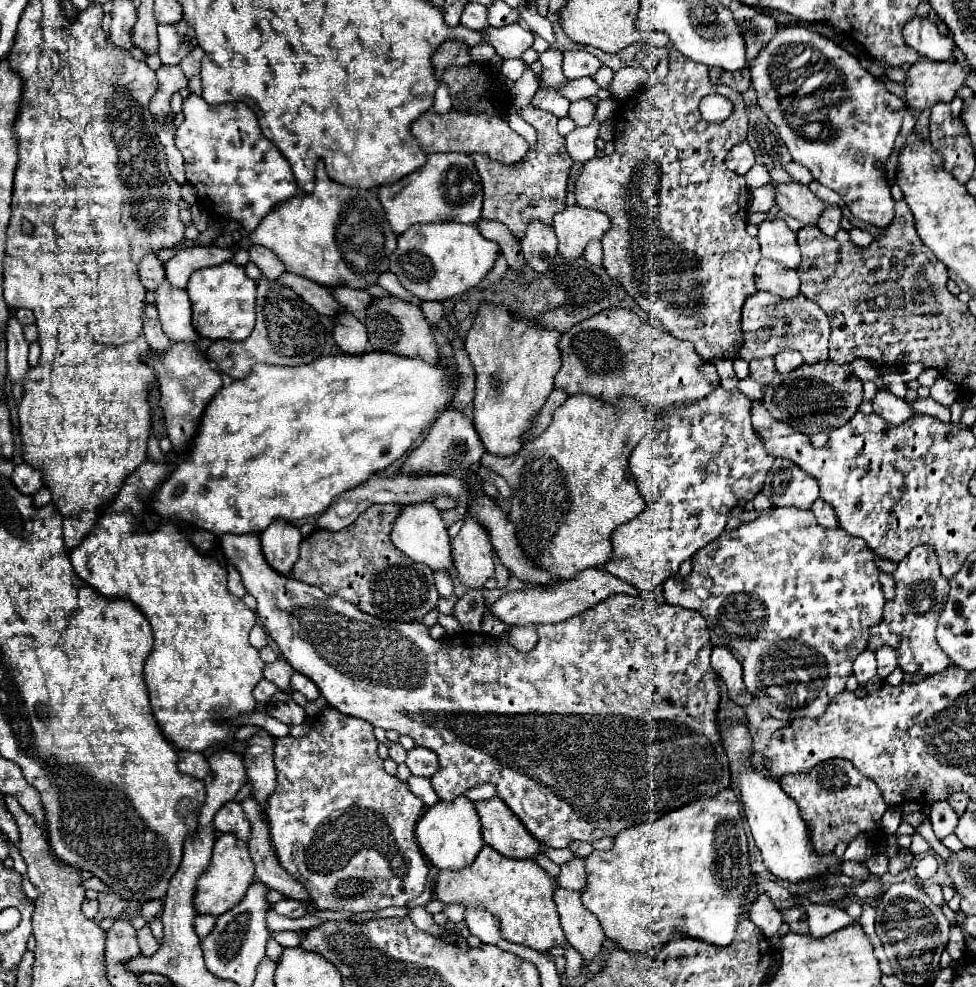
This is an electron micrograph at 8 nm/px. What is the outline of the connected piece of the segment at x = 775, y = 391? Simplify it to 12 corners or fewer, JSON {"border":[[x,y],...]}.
{"border":[[834,361],[776,375],[772,417],[830,433],[862,403],[860,379]]}

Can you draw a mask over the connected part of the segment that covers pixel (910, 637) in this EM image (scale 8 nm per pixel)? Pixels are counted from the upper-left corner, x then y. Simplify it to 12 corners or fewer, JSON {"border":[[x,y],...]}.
{"border":[[928,545],[896,573],[896,597],[868,649],[890,645],[906,673],[936,675],[948,581]]}

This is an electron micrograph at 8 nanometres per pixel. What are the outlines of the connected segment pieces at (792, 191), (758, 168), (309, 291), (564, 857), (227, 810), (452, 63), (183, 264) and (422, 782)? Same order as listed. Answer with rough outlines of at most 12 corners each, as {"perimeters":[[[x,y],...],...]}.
{"perimeters":[[[774,183],[776,205],[802,225],[818,225],[824,201],[802,183]],[[755,164],[745,175],[748,189],[770,181],[765,166]],[[282,273],[278,281],[294,289],[318,313],[332,317],[342,311],[328,289]],[[568,847],[564,849],[544,849],[554,863],[564,865],[574,859]],[[228,801],[214,817],[214,827],[244,841],[250,821],[238,801]],[[444,41],[432,55],[440,75],[448,67],[470,65],[470,49],[464,41]],[[188,247],[164,267],[166,281],[186,289],[202,267],[232,259],[230,249]],[[412,775],[408,783],[410,791],[424,801],[426,807],[438,803],[430,779]]]}

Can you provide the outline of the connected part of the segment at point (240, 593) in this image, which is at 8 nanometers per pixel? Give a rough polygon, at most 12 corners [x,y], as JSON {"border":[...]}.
{"border":[[228,567],[228,591],[244,597],[246,589],[240,581],[240,573]]}

